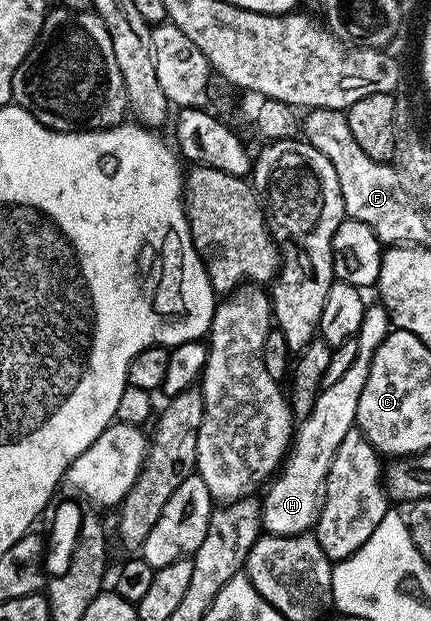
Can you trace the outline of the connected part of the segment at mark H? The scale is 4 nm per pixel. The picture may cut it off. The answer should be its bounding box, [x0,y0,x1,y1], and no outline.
[261,303,390,535]

